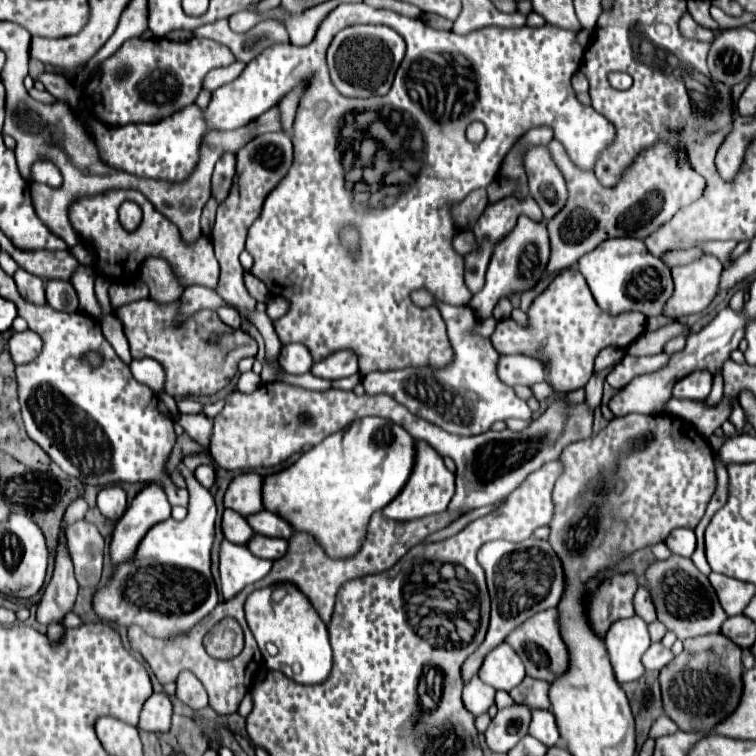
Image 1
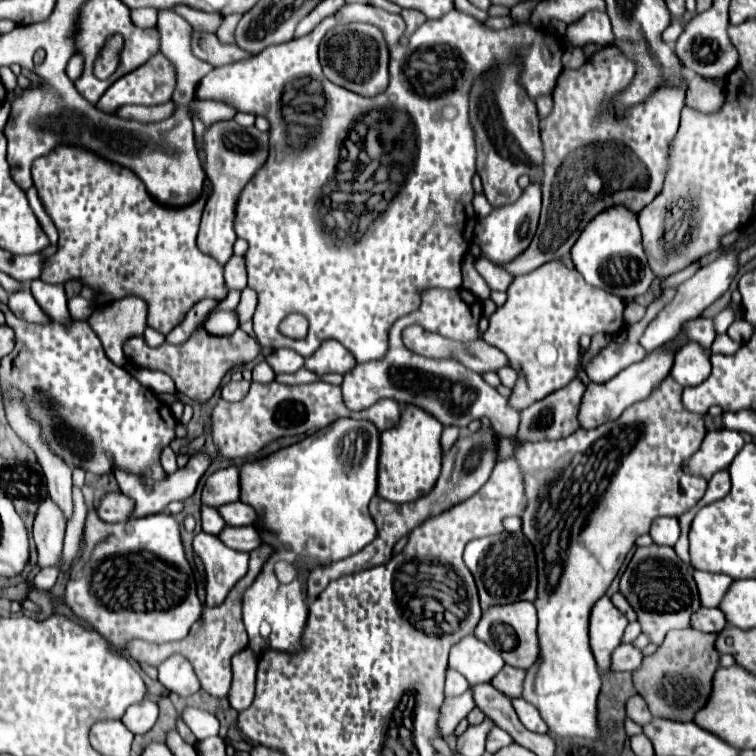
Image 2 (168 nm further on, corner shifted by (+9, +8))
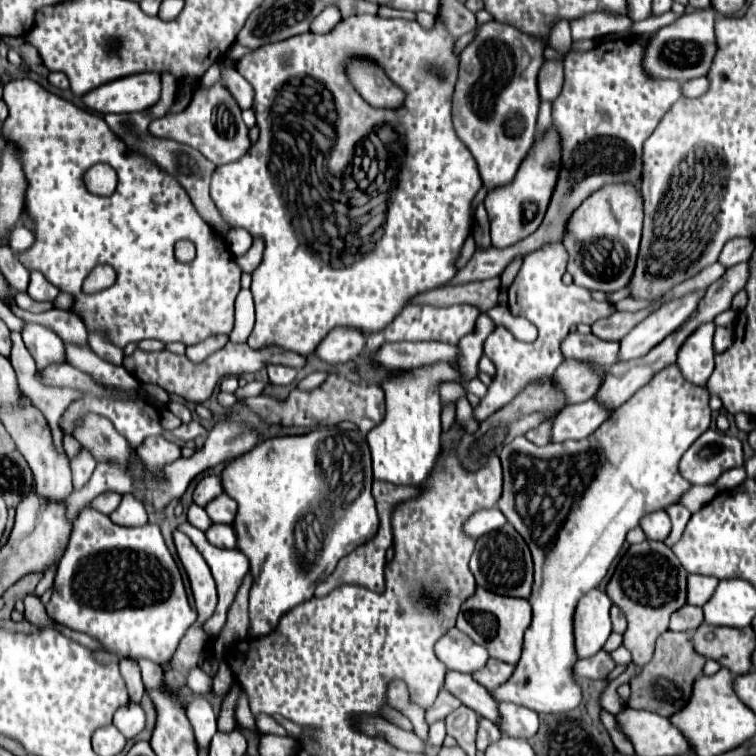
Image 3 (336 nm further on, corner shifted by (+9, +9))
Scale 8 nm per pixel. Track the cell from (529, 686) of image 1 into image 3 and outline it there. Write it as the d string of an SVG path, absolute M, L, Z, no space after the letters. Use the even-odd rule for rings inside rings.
M489 659L485 667L481 667L479 671L475 671L471 677L481 683L485 689L493 689L499 687L501 683L505 683L509 679L509 675L513 673L513 665L497 661L497 659Z

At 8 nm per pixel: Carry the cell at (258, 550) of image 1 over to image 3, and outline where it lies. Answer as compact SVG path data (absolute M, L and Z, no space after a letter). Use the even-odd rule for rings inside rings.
M211 525L205 531L205 537L211 545L223 547L223 549L233 549L237 543L237 537L235 537L235 531L231 525Z

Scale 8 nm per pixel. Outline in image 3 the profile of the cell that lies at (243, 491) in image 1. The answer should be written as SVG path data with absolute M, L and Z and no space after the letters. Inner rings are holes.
M213 475L203 477L193 491L193 503L197 503L199 507L205 507L213 497L217 497L221 493L223 493L223 487L221 487L219 477L213 477Z

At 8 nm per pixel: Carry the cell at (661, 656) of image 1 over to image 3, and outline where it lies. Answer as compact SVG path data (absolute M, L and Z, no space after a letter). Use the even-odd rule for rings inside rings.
M599 651L597 655L589 659L579 659L573 665L573 675L575 677L589 677L589 679L605 679L613 671L615 663L609 653Z

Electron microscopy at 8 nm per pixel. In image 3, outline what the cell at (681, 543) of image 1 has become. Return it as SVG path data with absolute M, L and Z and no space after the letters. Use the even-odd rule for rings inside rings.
M665 511L647 513L641 519L639 525L641 525L643 533L647 535L647 539L655 539L655 541L663 541L669 535L669 531L671 531L671 521L669 521Z

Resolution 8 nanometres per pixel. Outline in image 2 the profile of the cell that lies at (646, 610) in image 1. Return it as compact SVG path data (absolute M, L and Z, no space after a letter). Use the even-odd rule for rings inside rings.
M617 592L617 594L613 594L611 596L611 600L613 600L613 604L633 622L633 620L637 620L637 614L635 614L635 610L633 610L633 606L627 602L627 598L621 594L621 592Z

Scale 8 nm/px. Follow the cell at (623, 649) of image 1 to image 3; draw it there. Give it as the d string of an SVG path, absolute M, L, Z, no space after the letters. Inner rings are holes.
M591 589L579 599L573 615L575 653L579 659L593 657L597 651L601 651L603 643L611 635L609 609L611 601L599 589Z

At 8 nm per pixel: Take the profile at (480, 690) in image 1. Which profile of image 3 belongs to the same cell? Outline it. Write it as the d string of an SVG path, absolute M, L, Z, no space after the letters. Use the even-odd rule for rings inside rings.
M437 721L429 727L429 737L425 741L427 747L441 747L443 745L443 739L445 739L445 723L443 721Z

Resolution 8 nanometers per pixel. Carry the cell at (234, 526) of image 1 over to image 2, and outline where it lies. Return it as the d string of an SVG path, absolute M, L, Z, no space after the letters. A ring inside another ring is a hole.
M203 506L201 508L201 518L203 518L203 530L207 534L221 534L221 530L227 526L225 520L221 518L219 510L213 506Z

